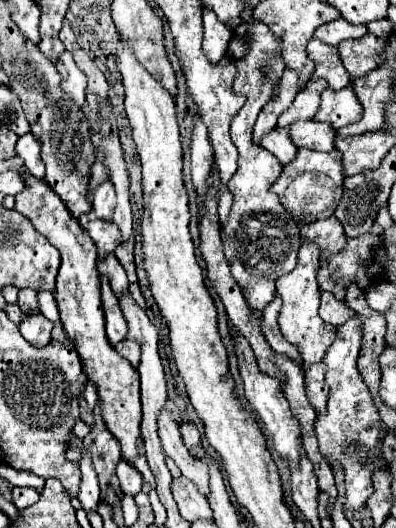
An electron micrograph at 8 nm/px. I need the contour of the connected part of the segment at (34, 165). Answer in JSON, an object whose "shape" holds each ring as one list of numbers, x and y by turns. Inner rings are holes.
{"shape":[[27,132,27,134,19,136,19,140,17,140,17,156,21,156,21,158,25,160,27,170,29,170,35,178,43,180,45,170,43,170,43,162,41,162,39,152,41,152,41,142,35,138,35,134]]}

